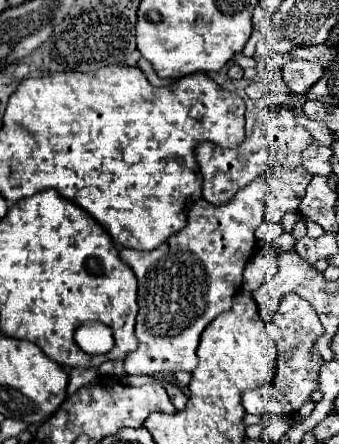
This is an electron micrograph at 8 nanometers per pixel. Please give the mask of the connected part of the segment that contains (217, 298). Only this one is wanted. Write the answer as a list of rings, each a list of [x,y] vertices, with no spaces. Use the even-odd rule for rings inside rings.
[[[261,176],[245,186],[229,204],[215,206],[207,200],[197,200],[189,210],[187,226],[173,234],[165,244],[155,250],[129,250],[119,252],[121,260],[131,266],[139,280],[139,316],[135,324],[135,334],[139,338],[139,348],[125,358],[127,374],[151,374],[151,372],[193,372],[197,366],[197,346],[205,326],[221,312],[231,310],[233,296],[241,288],[241,272],[247,260],[253,256],[257,238],[255,230],[263,222],[267,180]]]

